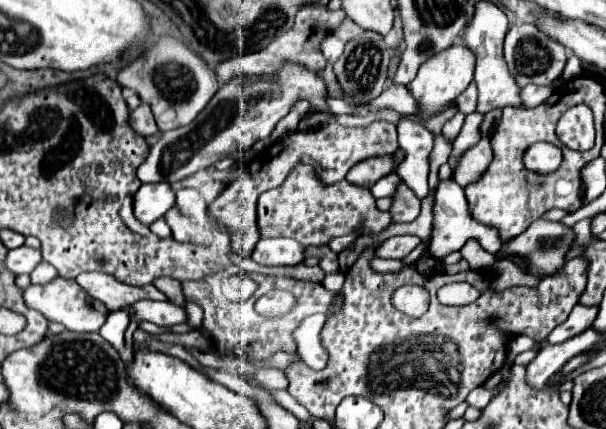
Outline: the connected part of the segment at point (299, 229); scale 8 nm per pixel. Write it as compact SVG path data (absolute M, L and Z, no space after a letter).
M295 166L287 180L273 190L259 196L257 204L257 226L263 239L295 238L301 246L327 244L329 236L343 236L361 230L363 236L379 234L391 224L391 212L381 212L371 190L355 186L347 180L337 184L323 184L311 166Z

